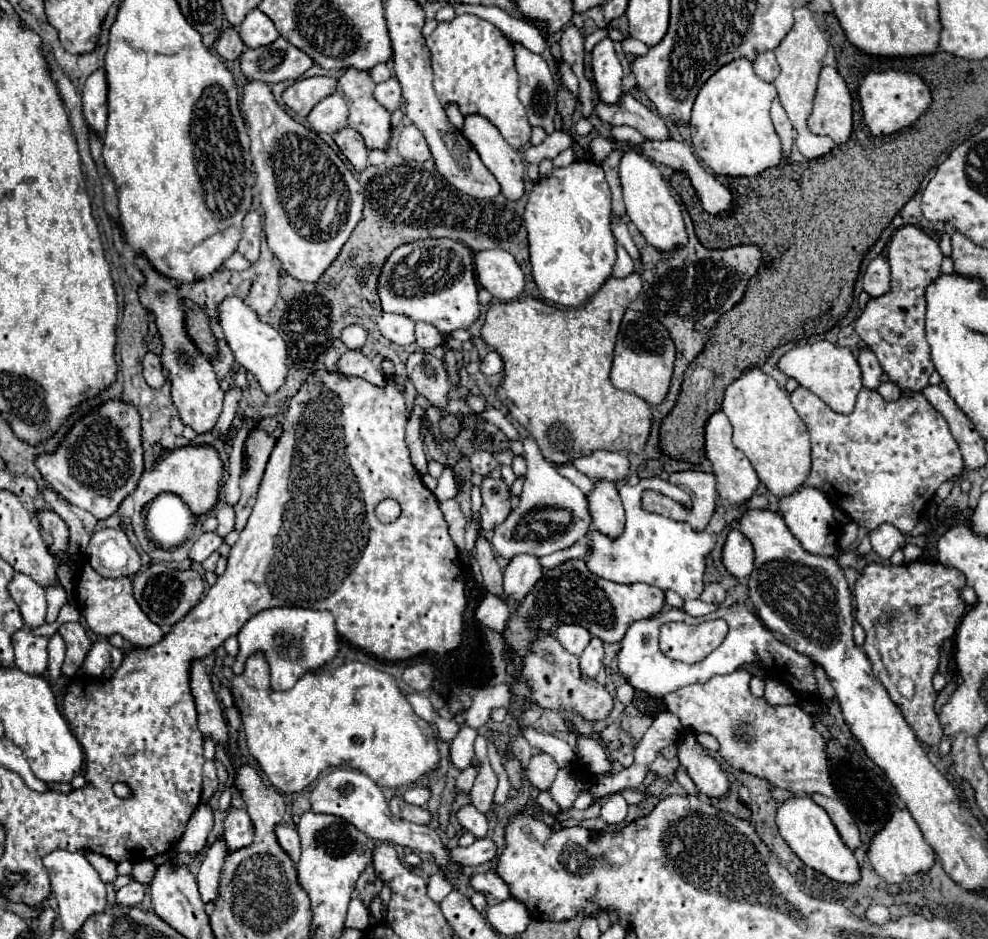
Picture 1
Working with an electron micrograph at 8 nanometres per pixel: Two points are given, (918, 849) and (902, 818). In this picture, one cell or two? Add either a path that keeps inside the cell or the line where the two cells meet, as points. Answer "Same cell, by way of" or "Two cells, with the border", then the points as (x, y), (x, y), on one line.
Same cell, by way of (913, 834)

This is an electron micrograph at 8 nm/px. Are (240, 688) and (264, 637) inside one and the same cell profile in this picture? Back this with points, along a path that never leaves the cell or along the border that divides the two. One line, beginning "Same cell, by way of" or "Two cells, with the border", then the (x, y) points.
Two cells, with the border (235, 675), (244, 672), (247, 660), (251, 656), (262, 652), (266, 663), (269, 665), (270, 687), (276, 691), (283, 691)

